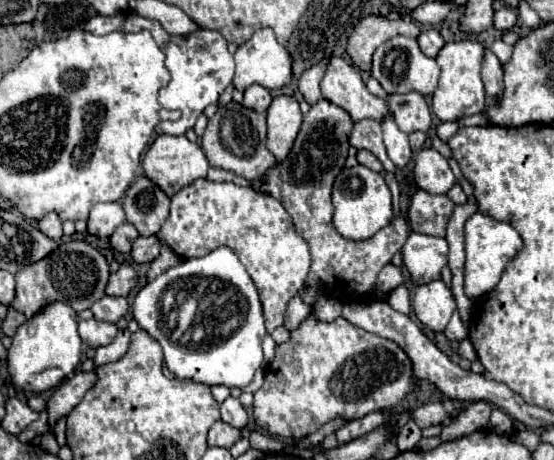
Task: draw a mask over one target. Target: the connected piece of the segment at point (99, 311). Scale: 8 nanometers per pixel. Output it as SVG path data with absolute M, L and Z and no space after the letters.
M103 296L91 306L93 314L97 320L105 322L117 322L125 312L127 312L127 298L113 298L113 296Z

